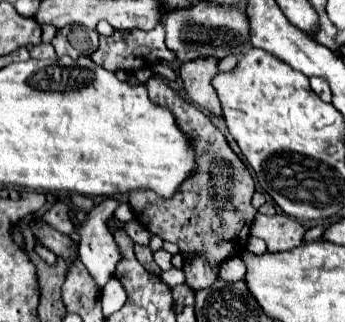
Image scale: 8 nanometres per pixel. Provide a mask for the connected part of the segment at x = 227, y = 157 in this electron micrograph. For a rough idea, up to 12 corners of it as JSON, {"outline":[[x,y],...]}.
{"outline":[[149,79],[193,145],[169,201],[129,193],[135,219],[179,245],[185,285],[209,289],[247,249],[255,181],[211,117]]}

